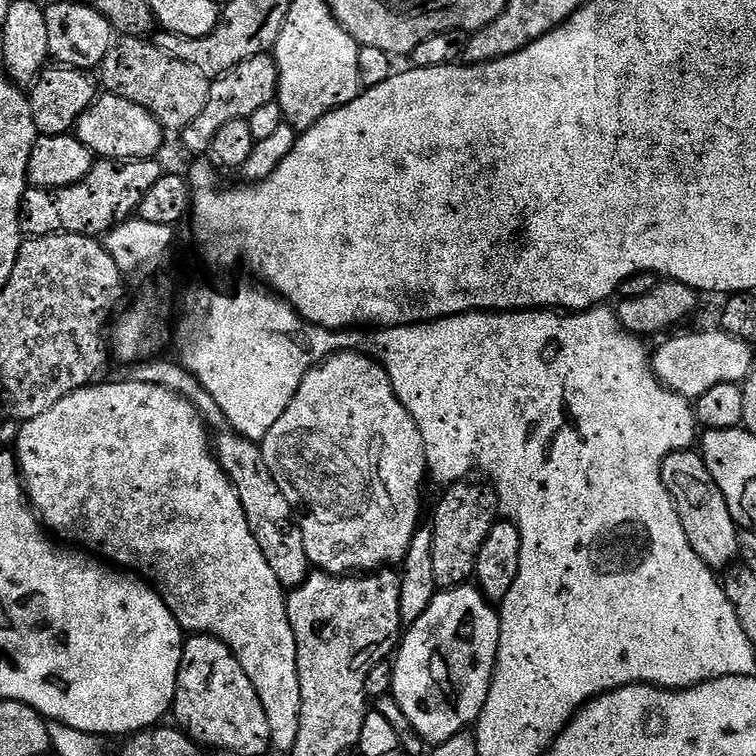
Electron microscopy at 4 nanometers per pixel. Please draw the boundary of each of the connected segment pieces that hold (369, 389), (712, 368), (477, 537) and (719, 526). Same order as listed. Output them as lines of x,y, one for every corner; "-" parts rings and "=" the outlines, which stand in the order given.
337,352
317,364
315,368
311,368
306,378
302,378
298,394
294,394
290,406
286,406
286,414
282,414
282,418
278,418
274,426
270,426
260,449
266,458
266,466
270,466
270,474
274,474
274,482
278,482
282,494
286,494
293,509
299,512
302,542
306,542
308,562
313,569
328,572
332,576
346,576
367,574
399,565
403,561
406,550
410,550
410,538
414,538
416,529
422,524
420,507
424,504
424,480
426,484
426,477
429,475
428,459
424,453
422,434
414,418
408,413
406,406
402,406
398,394
394,394
394,386
379,362
363,352
=
688,332
685,336
672,334
660,349
651,353
652,372
656,379
672,392
696,401
706,390
723,384
740,384
754,370
752,364
753,345
742,342
730,334
713,332
=
472,482
447,485
443,489
444,497
437,502
436,513
430,521
434,538
434,578
440,590
458,588
473,579
478,550
482,550
486,534
490,534
501,515
500,499
496,496
495,488
487,483
468,483
=
696,450
671,452
662,462
662,482
678,510
690,546
694,546
694,554
713,570
723,570
737,563
741,529
730,514
730,506
726,506
726,498
722,498
722,490
718,490
718,482
714,482
710,470
706,470
703,455

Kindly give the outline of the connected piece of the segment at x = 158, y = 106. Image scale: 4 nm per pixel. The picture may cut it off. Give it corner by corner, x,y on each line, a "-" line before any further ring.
126,36
113,43
112,49
100,63
98,80
107,95
126,98
126,102
134,102
137,106
150,110
150,114
158,118
158,122
164,129
169,133
176,132
176,134
183,133
184,128
190,126
194,118
198,118
198,113
206,107
206,98
210,98
210,86
212,85
212,80
206,74
202,74
202,70
190,66
190,62
182,62
158,50
158,46
151,39
139,36

